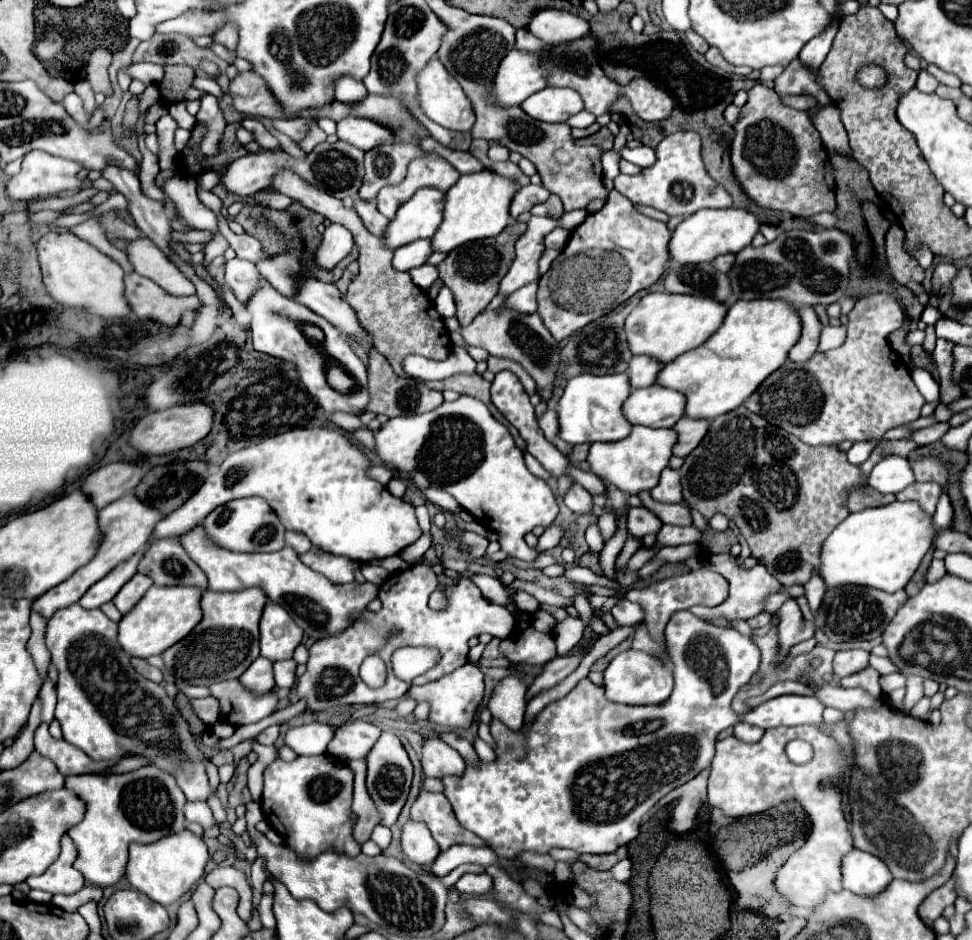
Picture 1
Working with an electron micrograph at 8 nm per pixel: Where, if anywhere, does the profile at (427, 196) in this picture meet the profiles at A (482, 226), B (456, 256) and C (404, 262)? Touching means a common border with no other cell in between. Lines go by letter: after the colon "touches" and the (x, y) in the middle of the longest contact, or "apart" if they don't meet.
A: touches (441, 216)
B: apart
C: touches (412, 242)

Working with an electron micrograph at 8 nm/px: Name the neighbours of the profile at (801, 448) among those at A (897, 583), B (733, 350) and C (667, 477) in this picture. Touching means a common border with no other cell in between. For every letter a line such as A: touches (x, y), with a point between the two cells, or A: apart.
A: touches (824, 540)
B: touches (727, 411)
C: touches (681, 484)

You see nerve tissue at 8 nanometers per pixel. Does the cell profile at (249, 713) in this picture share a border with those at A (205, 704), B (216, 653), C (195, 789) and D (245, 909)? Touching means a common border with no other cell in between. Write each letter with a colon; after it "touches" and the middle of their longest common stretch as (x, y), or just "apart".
A: touches (218, 704)
B: touches (223, 680)
C: apart
D: apart

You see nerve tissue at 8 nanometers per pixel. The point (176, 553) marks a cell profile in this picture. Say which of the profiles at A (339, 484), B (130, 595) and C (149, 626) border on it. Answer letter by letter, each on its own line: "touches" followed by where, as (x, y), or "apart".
A: touches (164, 537)
B: touches (147, 575)
C: touches (178, 586)

